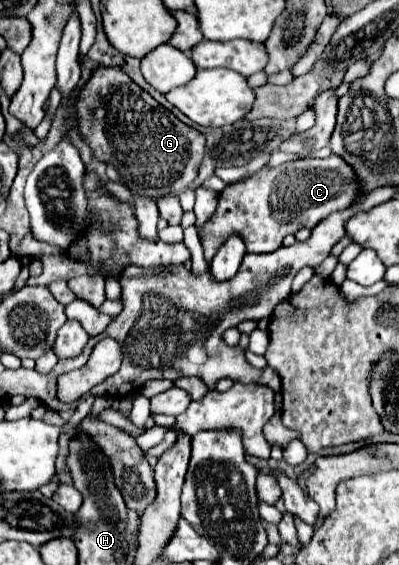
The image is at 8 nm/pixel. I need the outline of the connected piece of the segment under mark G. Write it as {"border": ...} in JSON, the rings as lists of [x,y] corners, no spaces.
{"border":[[[100,66],[92,74],[76,98],[76,120],[94,156],[102,162],[112,162],[122,180],[134,190],[158,188],[162,194],[178,196],[198,176],[204,156],[204,136],[180,122],[120,70]]]}

